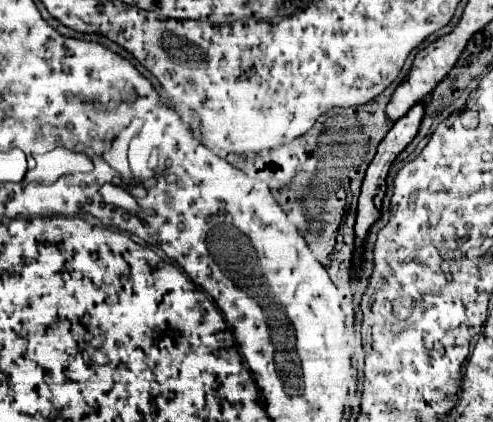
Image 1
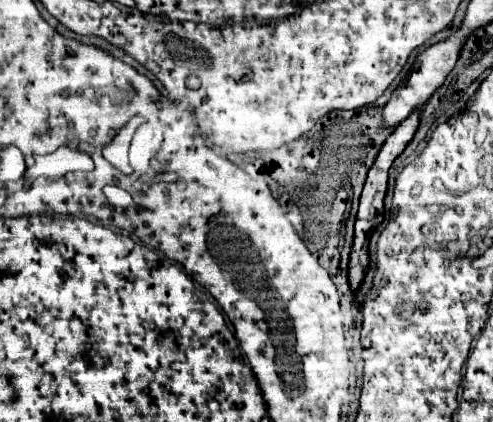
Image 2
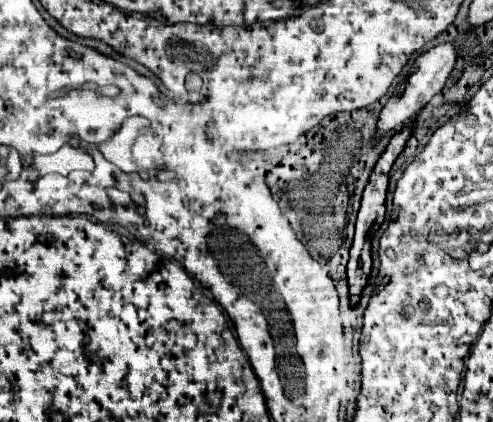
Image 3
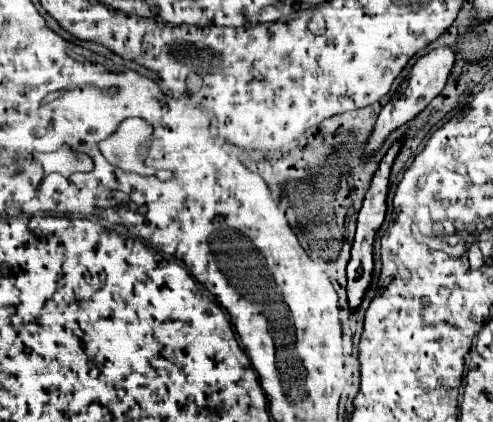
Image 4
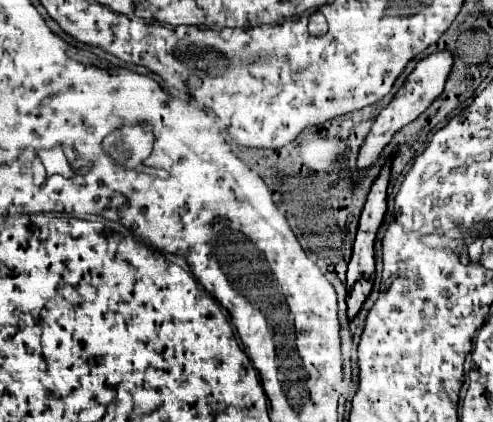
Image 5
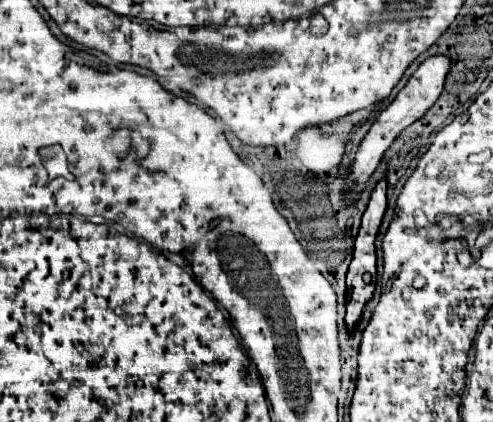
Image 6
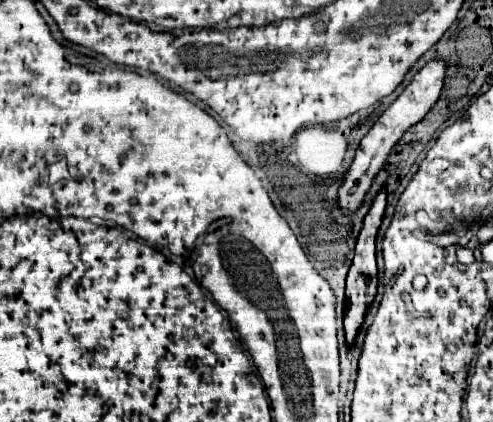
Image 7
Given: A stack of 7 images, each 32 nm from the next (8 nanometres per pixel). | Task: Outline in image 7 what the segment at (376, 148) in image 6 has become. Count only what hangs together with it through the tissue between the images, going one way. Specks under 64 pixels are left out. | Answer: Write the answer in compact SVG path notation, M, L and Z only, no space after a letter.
M436 58L436 60L430 60L426 62L418 72L416 76L412 78L412 82L404 88L404 92L382 112L382 116L374 122L374 126L370 128L370 132L362 138L358 150L356 150L356 156L354 156L354 162L352 166L348 168L346 176L344 176L344 182L338 190L338 202L340 202L340 208L344 212L354 212L360 204L362 204L362 198L364 194L368 192L370 188L370 182L372 178L378 174L378 170L386 164L386 156L388 152L392 150L392 146L400 140L400 136L410 128L414 126L416 122L420 122L426 112L436 104L440 92L442 92L442 84L444 84L444 74L446 74L446 62Z

